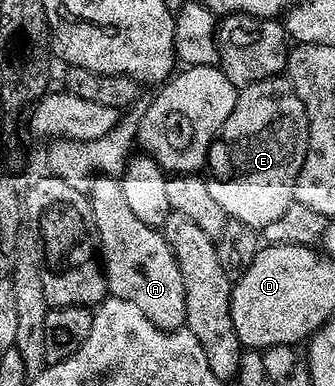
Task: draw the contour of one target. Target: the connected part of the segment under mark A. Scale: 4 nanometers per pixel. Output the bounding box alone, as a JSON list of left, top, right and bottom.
[89,175,187,332]

